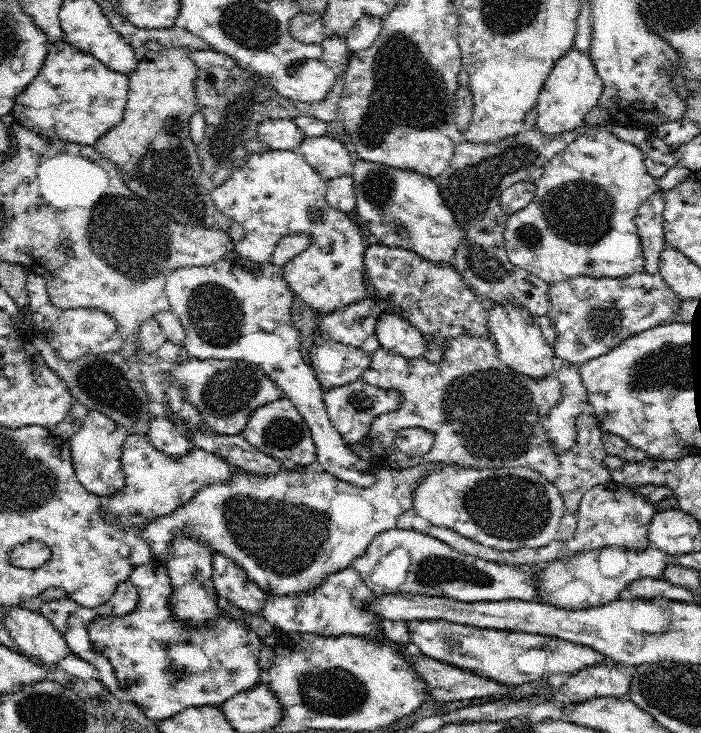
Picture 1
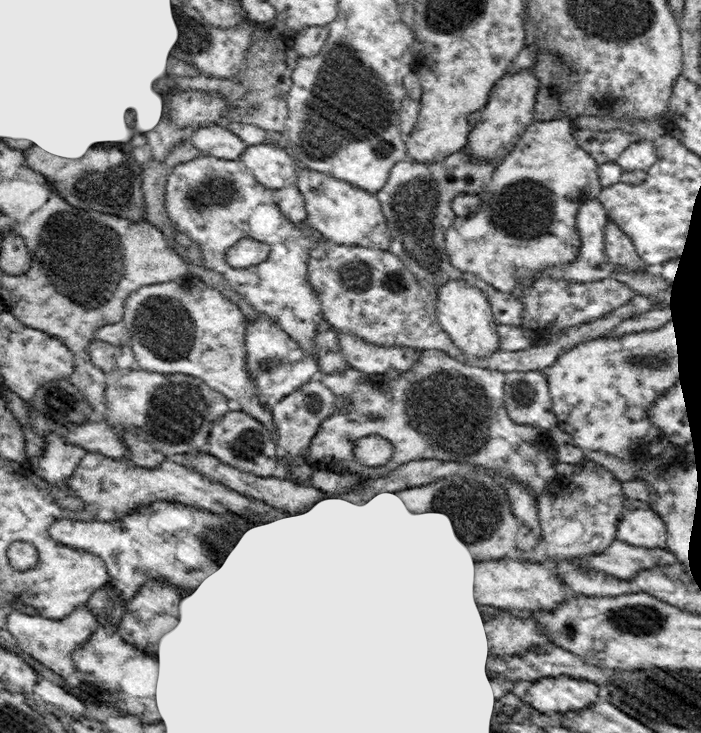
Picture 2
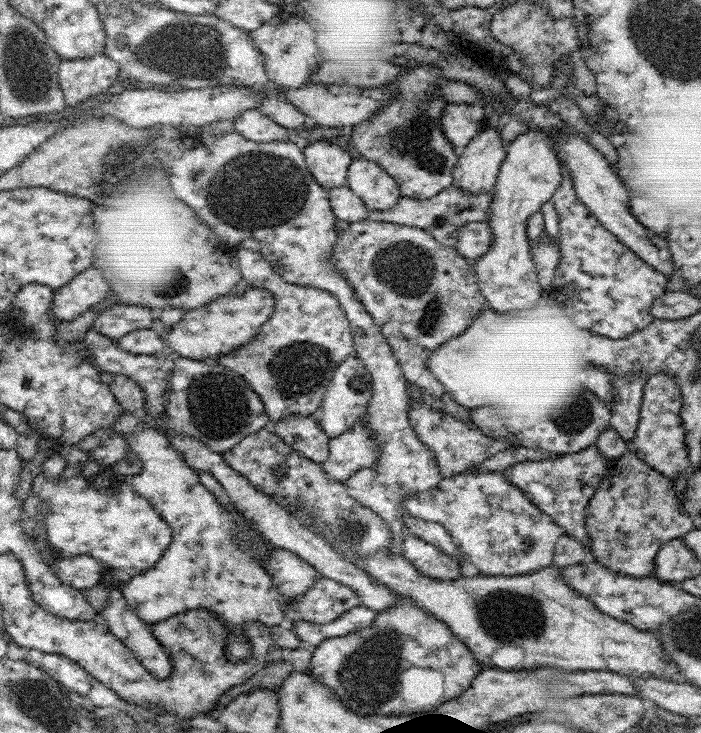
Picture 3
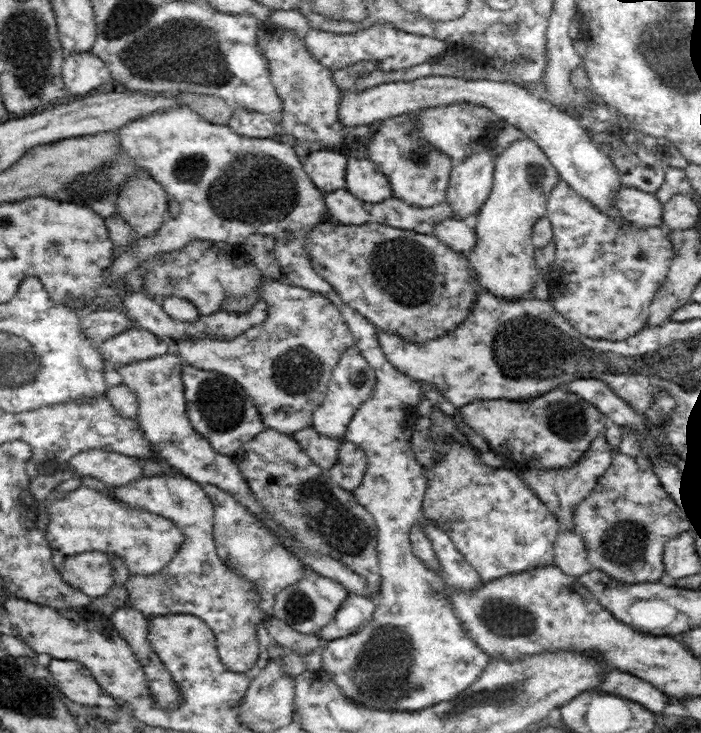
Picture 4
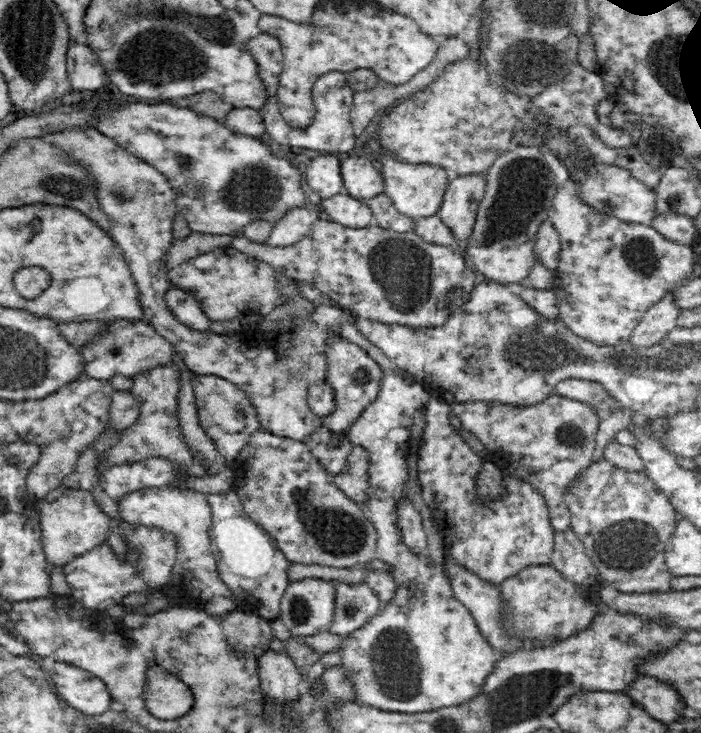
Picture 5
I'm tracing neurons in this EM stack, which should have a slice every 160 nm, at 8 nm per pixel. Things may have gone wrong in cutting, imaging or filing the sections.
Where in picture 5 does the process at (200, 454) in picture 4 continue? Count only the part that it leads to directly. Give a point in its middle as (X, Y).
(157, 433)

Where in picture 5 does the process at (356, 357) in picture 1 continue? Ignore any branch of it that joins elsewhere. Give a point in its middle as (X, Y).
(276, 368)

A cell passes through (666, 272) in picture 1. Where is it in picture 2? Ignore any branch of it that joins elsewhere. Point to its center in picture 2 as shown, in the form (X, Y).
(620, 249)

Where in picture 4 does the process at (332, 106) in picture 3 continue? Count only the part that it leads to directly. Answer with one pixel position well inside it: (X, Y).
(580, 162)

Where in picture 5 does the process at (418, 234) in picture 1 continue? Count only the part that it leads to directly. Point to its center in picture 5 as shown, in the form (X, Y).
(361, 179)

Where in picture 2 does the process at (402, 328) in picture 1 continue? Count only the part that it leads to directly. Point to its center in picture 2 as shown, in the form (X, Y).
(368, 358)

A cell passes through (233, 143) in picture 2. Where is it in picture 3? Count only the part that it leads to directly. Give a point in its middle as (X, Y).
(254, 125)

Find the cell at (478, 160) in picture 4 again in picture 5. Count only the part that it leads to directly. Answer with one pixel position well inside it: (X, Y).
(460, 207)

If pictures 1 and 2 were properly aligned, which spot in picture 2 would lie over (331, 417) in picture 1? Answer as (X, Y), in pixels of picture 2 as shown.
(285, 425)

